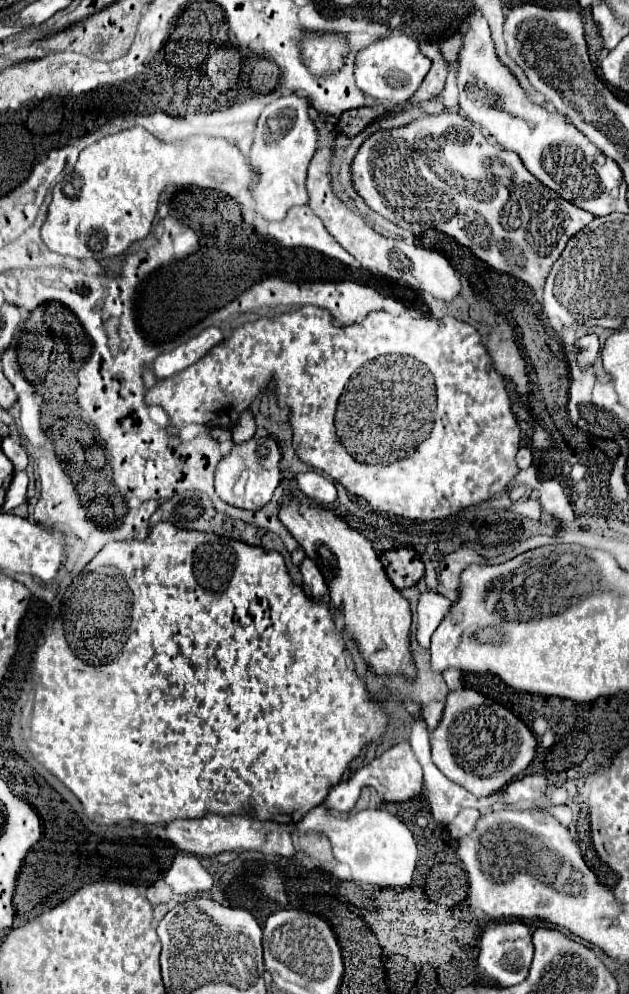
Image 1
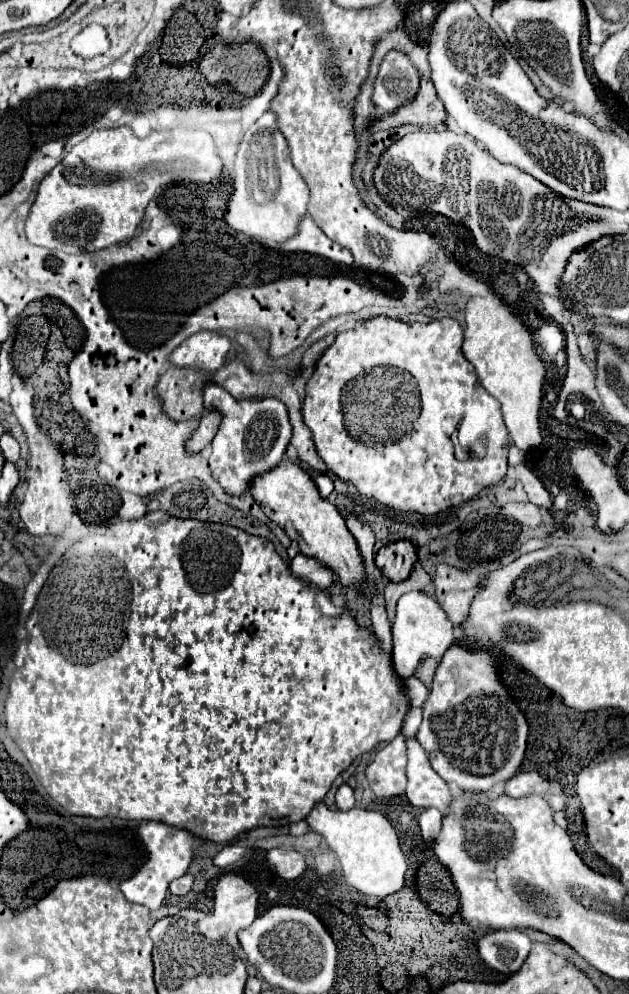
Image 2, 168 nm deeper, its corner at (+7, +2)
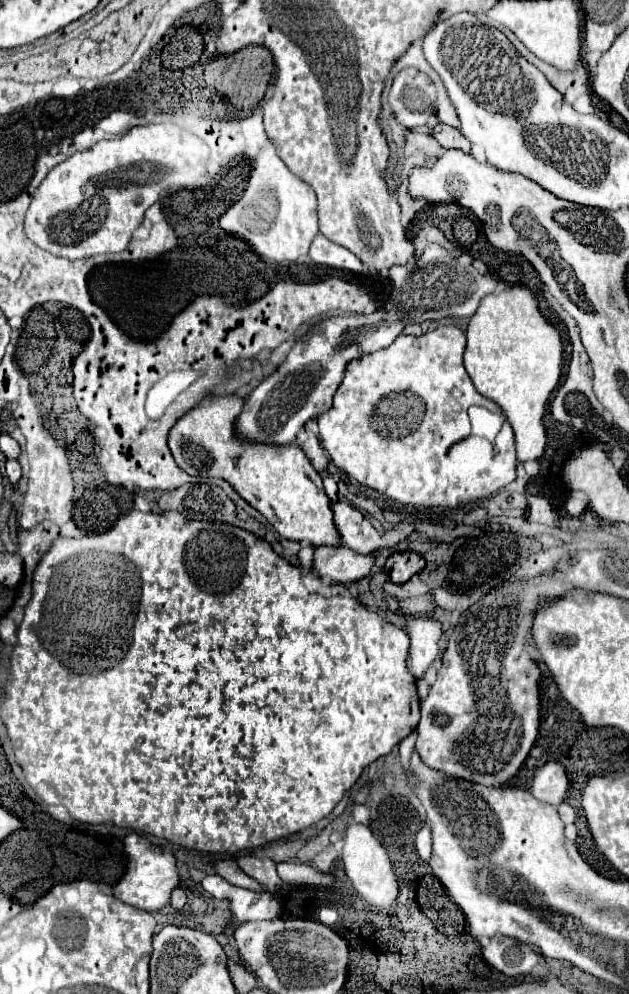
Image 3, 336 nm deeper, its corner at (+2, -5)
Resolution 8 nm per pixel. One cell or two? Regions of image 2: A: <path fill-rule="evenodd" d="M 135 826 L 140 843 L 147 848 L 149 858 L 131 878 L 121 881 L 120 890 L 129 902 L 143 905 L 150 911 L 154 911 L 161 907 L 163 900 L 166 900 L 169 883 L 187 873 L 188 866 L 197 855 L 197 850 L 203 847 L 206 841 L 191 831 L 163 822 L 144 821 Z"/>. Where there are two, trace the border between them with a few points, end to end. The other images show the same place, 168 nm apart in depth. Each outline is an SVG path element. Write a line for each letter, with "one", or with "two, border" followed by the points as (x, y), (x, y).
A: one

